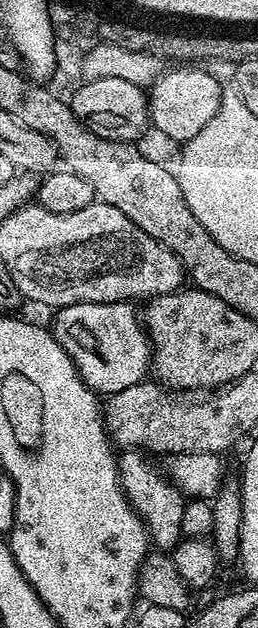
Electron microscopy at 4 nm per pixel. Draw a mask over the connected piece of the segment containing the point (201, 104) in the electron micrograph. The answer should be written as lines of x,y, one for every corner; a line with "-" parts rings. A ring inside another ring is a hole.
201,68
167,69
154,85
148,90
148,118
160,133
171,138
177,144
185,144
216,116
222,103
222,88
220,83
213,79
208,72

